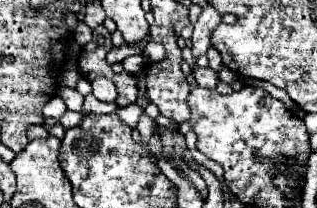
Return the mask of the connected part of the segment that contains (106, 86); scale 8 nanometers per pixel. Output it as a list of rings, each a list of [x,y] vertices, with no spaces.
[[[94,77],[94,79],[90,81],[90,85],[92,85],[92,93],[94,93],[96,99],[106,101],[106,103],[116,101],[116,87],[114,87],[114,83],[108,81],[106,77]]]

